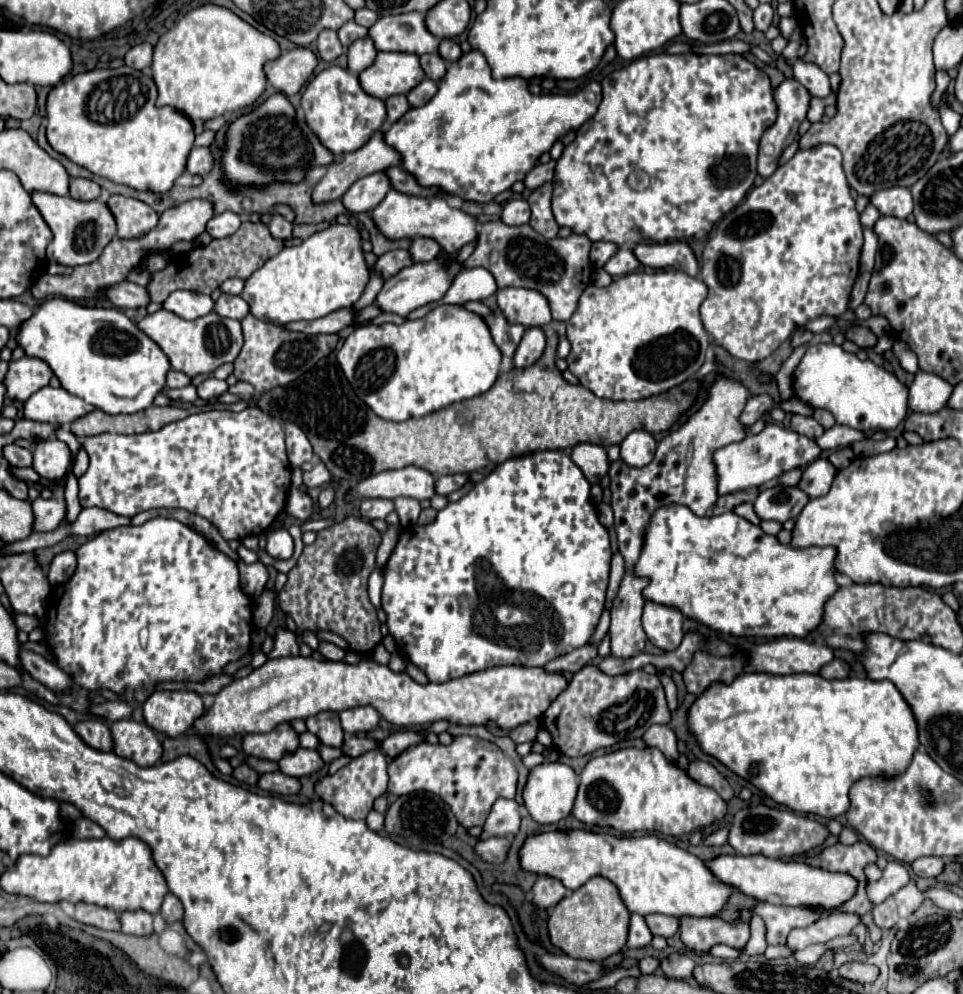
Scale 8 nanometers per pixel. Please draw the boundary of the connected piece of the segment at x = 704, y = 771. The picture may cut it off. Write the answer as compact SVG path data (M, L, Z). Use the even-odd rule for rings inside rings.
M692 761L688 763L688 775L698 781L700 785L706 785L706 787L712 787L724 801L730 801L734 797L734 791L732 787L728 785L728 781L716 771L714 765L706 763L706 761Z

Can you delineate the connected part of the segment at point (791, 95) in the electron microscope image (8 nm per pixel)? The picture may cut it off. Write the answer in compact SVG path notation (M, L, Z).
M786 79L774 91L774 103L778 107L778 117L760 139L758 175L762 177L770 177L776 171L782 151L794 141L792 135L798 133L800 123L806 119L810 93L796 79Z

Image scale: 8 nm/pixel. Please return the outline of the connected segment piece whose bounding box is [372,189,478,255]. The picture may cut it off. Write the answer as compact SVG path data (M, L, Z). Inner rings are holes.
M390 189L388 195L380 201L380 205L372 211L372 217L378 229L388 239L432 237L440 243L442 251L446 251L448 255L456 255L466 243L472 243L478 237L476 217L450 207L444 197L416 197L416 195L406 195L396 189Z

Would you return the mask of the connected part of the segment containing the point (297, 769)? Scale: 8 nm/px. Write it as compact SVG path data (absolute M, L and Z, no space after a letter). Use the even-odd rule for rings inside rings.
M298 747L296 753L284 755L278 765L280 765L280 771L282 771L284 775L304 777L304 775L318 773L318 771L324 767L324 761L322 761L322 757L318 755L318 751L310 751L310 749Z

